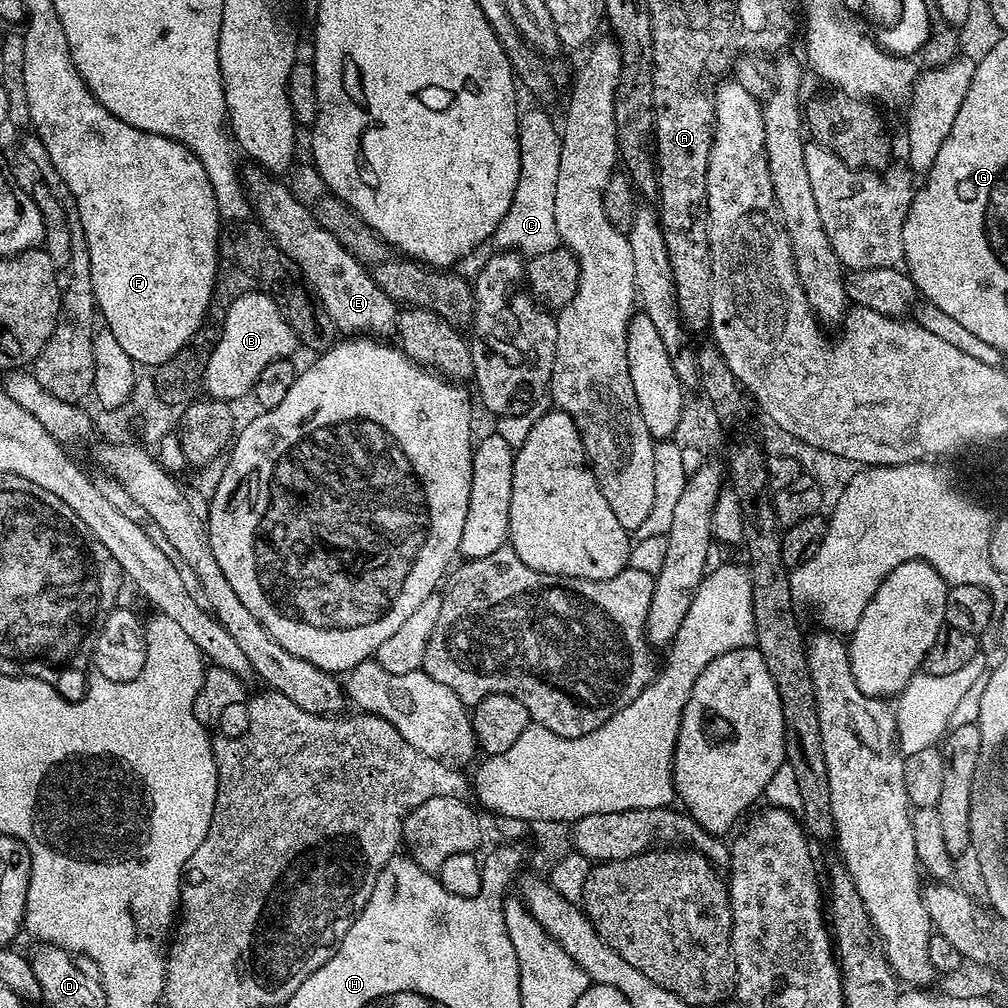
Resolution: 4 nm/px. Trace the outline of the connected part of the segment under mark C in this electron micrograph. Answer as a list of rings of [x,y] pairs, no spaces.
[[[540,108],[523,109],[520,112],[520,173],[518,186],[514,190],[514,202],[510,202],[510,210],[506,210],[506,218],[498,226],[491,238],[491,243],[500,250],[511,250],[525,258],[538,254],[546,254],[546,250],[561,247],[558,226],[554,226],[554,186],[558,182],[558,158],[560,157],[561,129]]]

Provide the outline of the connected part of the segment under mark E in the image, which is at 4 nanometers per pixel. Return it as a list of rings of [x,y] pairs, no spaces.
[[[248,166],[242,172],[242,183],[247,191],[251,211],[269,238],[289,256],[300,269],[301,277],[314,293],[319,307],[328,317],[327,323],[340,334],[371,334],[376,338],[388,338],[396,327],[398,306],[374,282],[371,271],[359,264],[351,254],[316,221],[313,209],[298,202],[287,183],[280,184],[275,175],[259,166]]]

